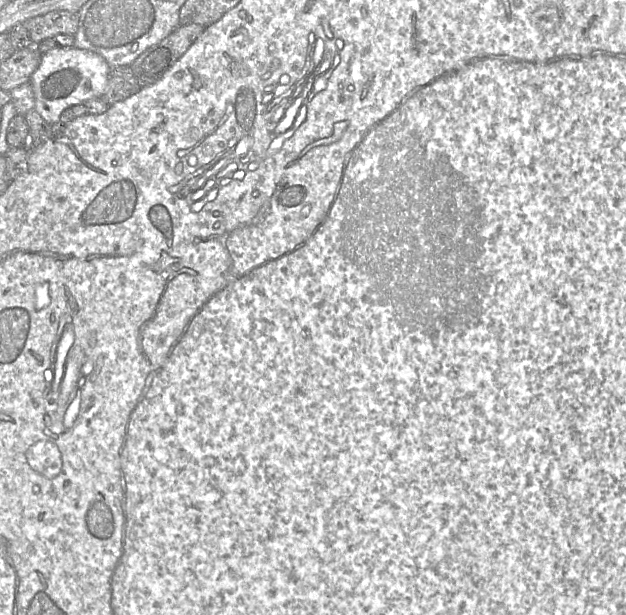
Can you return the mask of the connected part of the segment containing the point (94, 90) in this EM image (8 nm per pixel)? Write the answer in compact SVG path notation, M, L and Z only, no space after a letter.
M76 47L53 48L43 53L37 69L30 77L33 88L34 110L50 125L61 113L74 105L93 98L101 98L107 88L110 66L100 55Z

